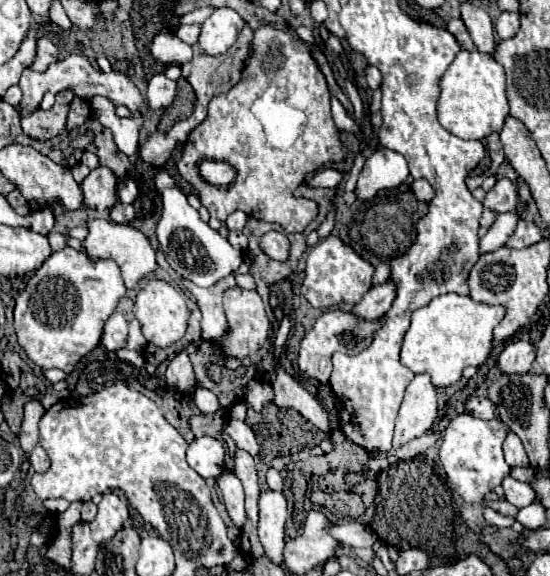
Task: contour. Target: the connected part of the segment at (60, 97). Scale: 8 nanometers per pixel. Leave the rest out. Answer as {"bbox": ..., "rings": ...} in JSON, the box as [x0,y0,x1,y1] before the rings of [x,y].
{"bbox":[21,91,73,141],"rings":[[[71,91],[57,93],[57,101],[49,111],[37,109],[33,115],[21,119],[23,133],[29,135],[35,141],[49,141],[51,137],[63,133],[71,101],[73,101],[73,93]]]}

